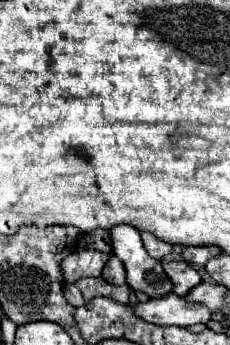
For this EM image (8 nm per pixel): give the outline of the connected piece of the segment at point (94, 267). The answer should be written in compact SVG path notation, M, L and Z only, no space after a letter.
M80 249L70 253L62 261L62 275L66 283L74 283L82 277L98 277L110 255L96 249Z

